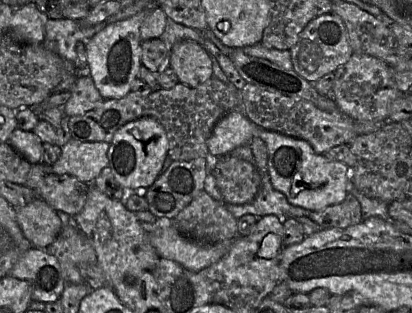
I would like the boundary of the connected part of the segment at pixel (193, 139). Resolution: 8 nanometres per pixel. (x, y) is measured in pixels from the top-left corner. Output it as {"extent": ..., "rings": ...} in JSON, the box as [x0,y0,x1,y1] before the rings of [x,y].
{"extent":[68,77,240,171],"rings":[[[216,77],[190,87],[178,83],[170,89],[156,89],[149,95],[129,93],[120,99],[106,99],[97,108],[83,115],[68,118],[72,139],[83,142],[110,143],[116,131],[130,121],[152,117],[164,127],[168,136],[168,155],[163,171],[174,161],[190,161],[209,156],[208,139],[217,122],[227,113],[240,108],[240,90]]]}

